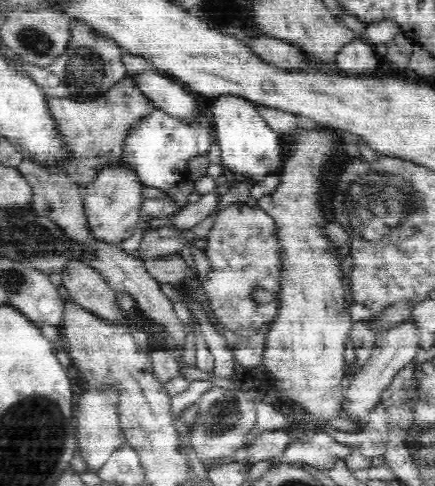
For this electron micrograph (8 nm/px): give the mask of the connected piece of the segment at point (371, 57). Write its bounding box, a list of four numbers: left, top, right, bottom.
[335,37,379,75]

